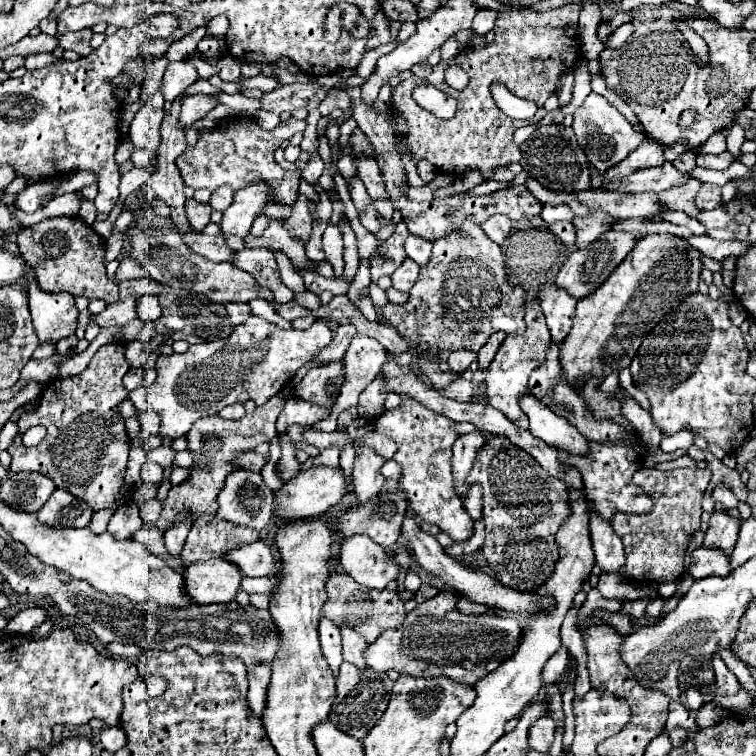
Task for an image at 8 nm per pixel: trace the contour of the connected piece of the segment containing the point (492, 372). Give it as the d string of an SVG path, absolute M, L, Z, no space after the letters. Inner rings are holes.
M537 296L525 302L525 324L527 330L523 336L507 336L501 348L497 350L493 362L483 370L483 382L487 384L487 402L503 412L515 426L527 428L529 422L525 418L525 412L519 406L519 400L529 394L529 374L537 370L545 362L545 354L551 344L549 328L545 326L545 318L541 314L541 306Z

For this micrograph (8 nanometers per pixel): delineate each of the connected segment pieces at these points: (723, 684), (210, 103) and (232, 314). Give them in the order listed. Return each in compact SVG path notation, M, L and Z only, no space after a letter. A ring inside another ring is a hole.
M719 654L713 656L713 670L715 670L715 680L717 680L715 686L717 686L719 692L723 692L723 694L735 694L739 690L739 682L737 682L735 674L727 670L727 666L719 658Z
M195 94L195 96L187 96L183 102L181 102L181 114L179 114L179 126L181 128L187 128L191 126L193 122L197 122L199 118L203 118L211 108L215 108L217 102L207 96L207 94Z
M227 304L225 308L227 308L227 316L233 326L239 326L241 322L245 322L251 316L249 304Z

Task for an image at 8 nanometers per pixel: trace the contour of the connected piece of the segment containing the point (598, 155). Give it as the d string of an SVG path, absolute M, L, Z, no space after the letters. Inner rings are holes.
M591 92L585 98L585 102L581 104L579 110L575 110L575 114L573 114L573 130L575 130L579 146L587 154L589 162L601 174L605 174L607 168L619 164L629 152L633 152L645 140L645 134L637 132L629 122L625 122L625 116L617 108L613 108L603 96L599 96L595 92Z

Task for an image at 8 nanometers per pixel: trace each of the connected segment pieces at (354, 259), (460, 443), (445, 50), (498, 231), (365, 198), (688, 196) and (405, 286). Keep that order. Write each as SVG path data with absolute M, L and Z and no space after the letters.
M345 216L340 219L337 226L342 230L342 238L344 242L345 268L343 277L346 280L350 280L355 277L359 267L356 236Z
M473 430L469 434L459 436L457 442L453 444L453 482L455 482L455 490L461 500L467 498L467 492L469 492L467 476L473 468L475 454L483 446L483 442L485 442L483 432Z
M449 38L449 40L441 46L441 58L443 58L445 62L451 62L451 60L459 54L459 50L461 50L461 44L459 44L457 40Z
M489 216L483 224L481 224L483 232L497 244L503 244L505 238L511 234L511 220L507 216Z
M353 176L353 178L349 178L347 184L349 184L349 194L351 194L351 198L353 198L353 204L355 204L359 210L363 210L365 204L369 202L369 194L367 194L361 178L359 178L359 176Z
M693 180L693 182L687 182L685 186L679 186L679 188L673 188L673 190L667 190L667 192L661 192L657 198L659 198L659 204L663 208L669 208L669 210L681 210L685 214L689 214L691 218L697 218L701 214L701 210L697 208L695 204L695 194L699 190L701 182L699 180Z
M405 260L405 262L397 268L397 272L393 272L393 276L391 276L393 288L397 288L397 290L401 290L401 292L409 292L409 290L413 288L417 276L419 276L419 264L413 262L413 260Z

